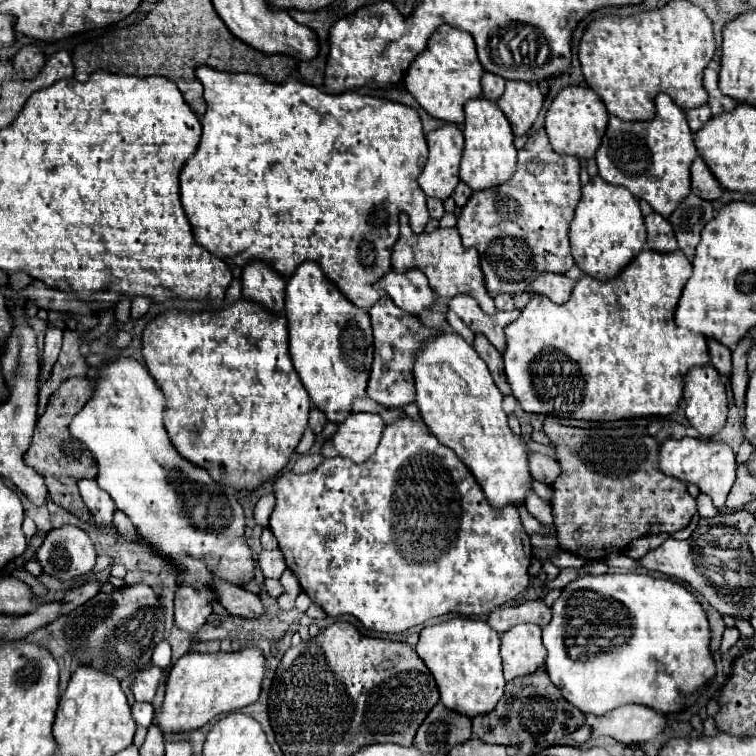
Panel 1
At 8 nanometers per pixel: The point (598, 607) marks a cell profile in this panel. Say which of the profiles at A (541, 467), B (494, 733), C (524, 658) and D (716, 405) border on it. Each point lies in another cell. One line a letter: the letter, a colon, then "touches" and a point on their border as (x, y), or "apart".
A: apart
B: touches (560, 692)
C: touches (544, 646)
D: apart

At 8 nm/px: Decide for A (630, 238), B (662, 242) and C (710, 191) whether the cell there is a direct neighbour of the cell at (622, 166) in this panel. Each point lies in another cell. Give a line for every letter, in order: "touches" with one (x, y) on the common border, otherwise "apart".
A: touches (619, 184)
B: touches (660, 214)
C: touches (690, 175)

